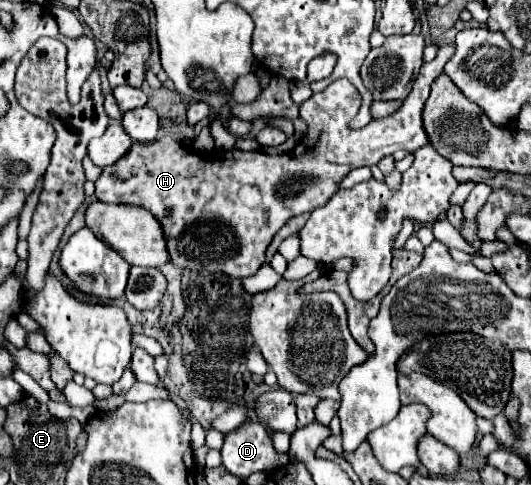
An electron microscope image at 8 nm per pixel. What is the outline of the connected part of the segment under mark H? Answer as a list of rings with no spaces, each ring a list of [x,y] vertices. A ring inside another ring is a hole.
[[[454,44],[438,48],[436,58],[422,66],[402,108],[386,116],[386,120],[372,120],[366,128],[350,130],[348,126],[359,111],[361,96],[346,78],[340,78],[324,92],[312,94],[300,106],[300,118],[308,124],[308,136],[300,140],[290,156],[272,156],[262,150],[196,154],[186,150],[176,138],[162,136],[148,144],[136,142],[118,164],[106,166],[96,180],[96,198],[108,204],[134,204],[152,212],[166,232],[174,266],[220,272],[228,278],[248,278],[264,264],[266,248],[274,234],[292,216],[312,212],[320,204],[326,204],[350,168],[374,166],[386,154],[394,154],[396,150],[414,152],[428,144],[428,136],[422,128],[422,108],[430,94],[430,84],[442,74],[454,50]],[[244,184],[260,190],[258,206],[250,208],[242,202],[240,188]],[[200,226],[202,240],[186,240],[186,244],[182,244],[184,238],[200,230]]]

